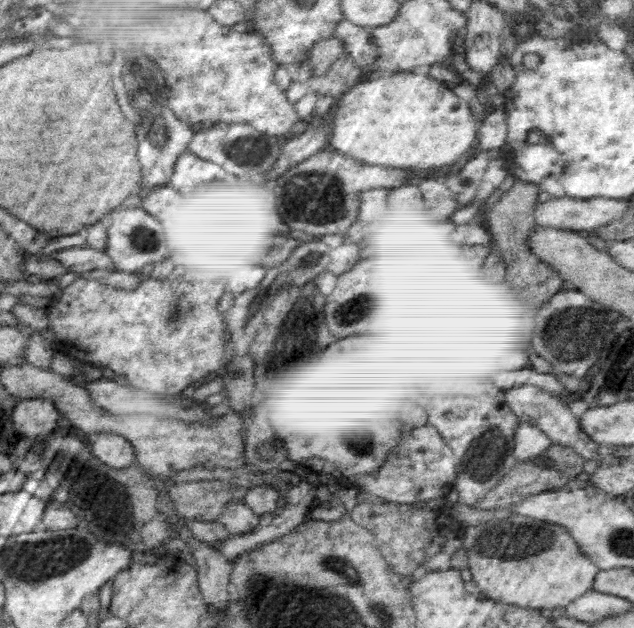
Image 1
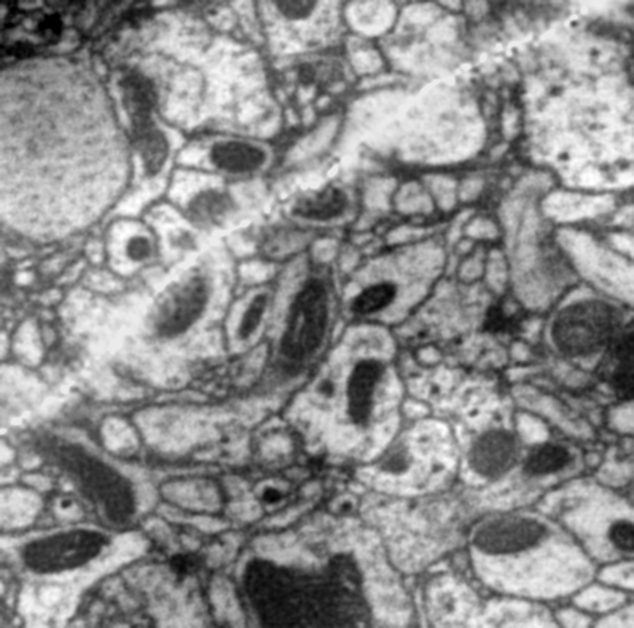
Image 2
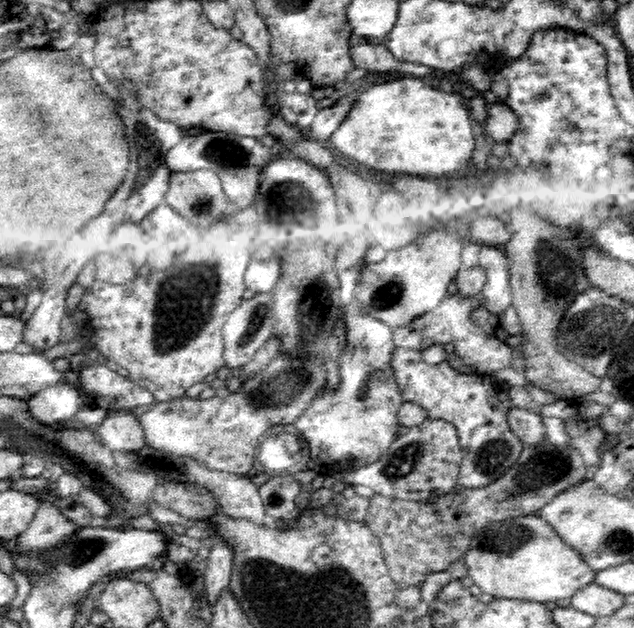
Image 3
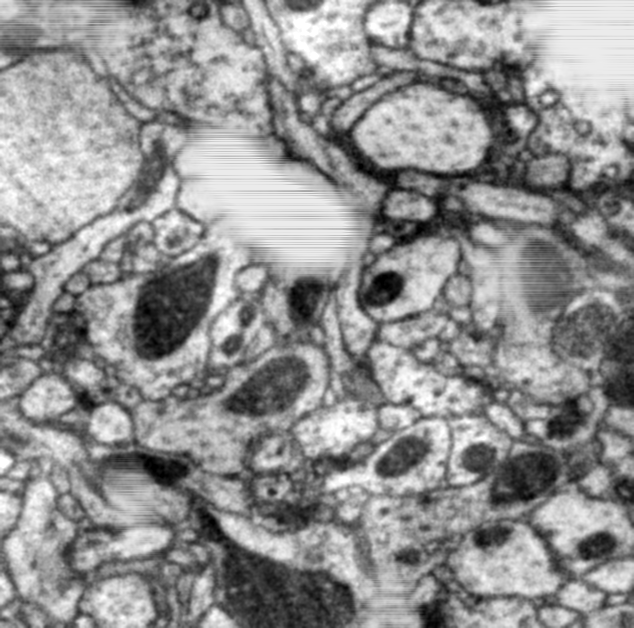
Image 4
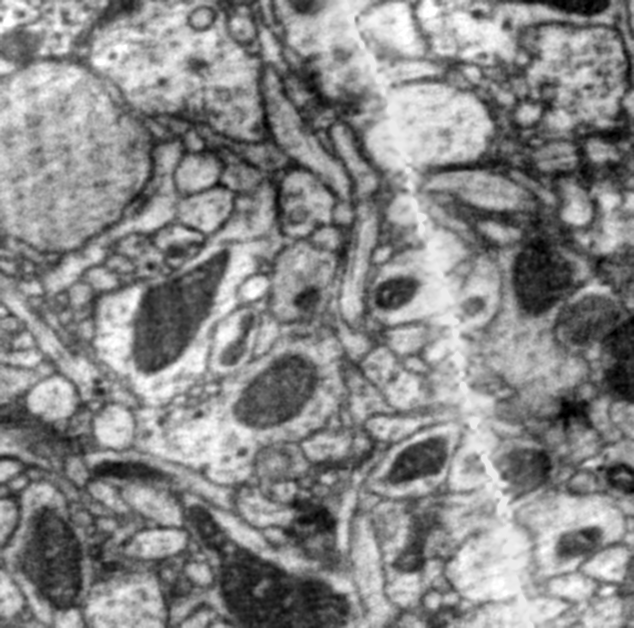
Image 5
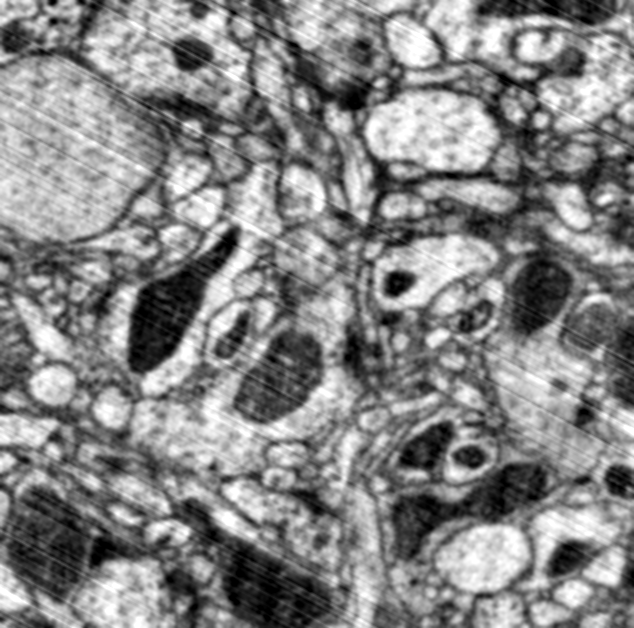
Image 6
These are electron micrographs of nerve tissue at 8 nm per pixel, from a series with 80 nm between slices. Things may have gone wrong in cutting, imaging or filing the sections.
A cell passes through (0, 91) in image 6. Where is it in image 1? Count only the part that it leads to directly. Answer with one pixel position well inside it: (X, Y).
(48, 120)

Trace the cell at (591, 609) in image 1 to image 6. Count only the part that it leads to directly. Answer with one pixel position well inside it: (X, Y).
(575, 593)

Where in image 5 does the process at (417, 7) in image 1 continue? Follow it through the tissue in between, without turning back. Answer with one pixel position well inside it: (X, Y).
(483, 29)

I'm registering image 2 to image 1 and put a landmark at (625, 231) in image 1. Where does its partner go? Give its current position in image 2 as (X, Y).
(632, 226)

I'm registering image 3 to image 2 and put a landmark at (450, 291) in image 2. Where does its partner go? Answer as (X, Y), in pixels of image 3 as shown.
(454, 295)

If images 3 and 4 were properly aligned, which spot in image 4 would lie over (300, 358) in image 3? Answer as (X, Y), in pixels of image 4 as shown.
(289, 358)

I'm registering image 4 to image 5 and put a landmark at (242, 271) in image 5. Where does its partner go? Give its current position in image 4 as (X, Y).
(240, 263)

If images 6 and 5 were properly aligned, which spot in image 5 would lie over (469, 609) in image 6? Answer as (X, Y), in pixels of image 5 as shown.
(472, 617)

